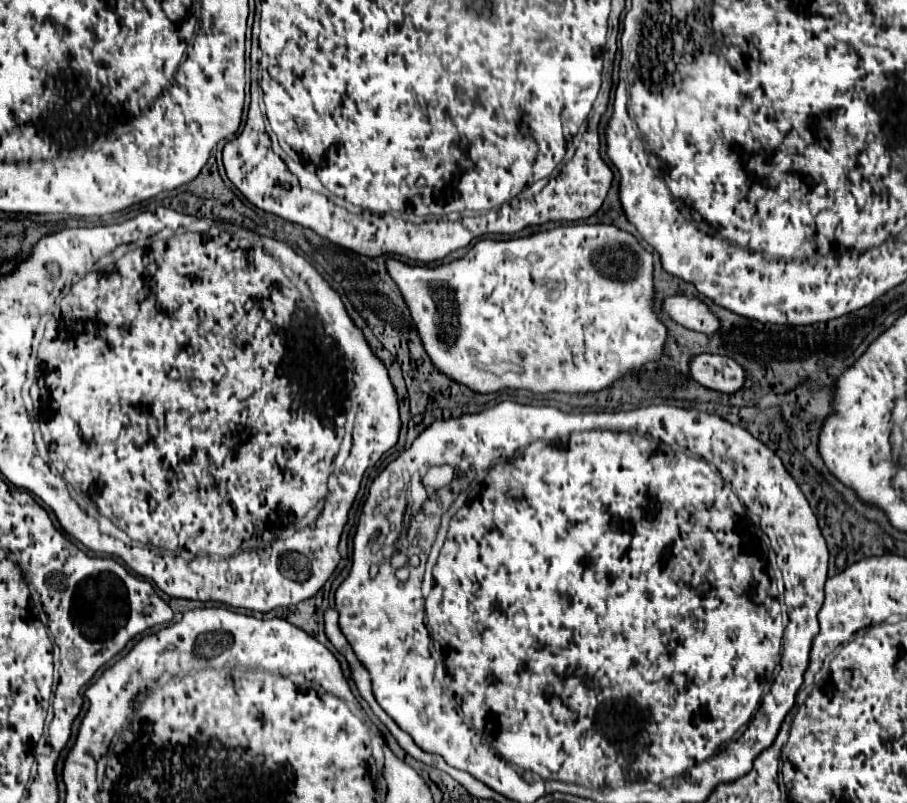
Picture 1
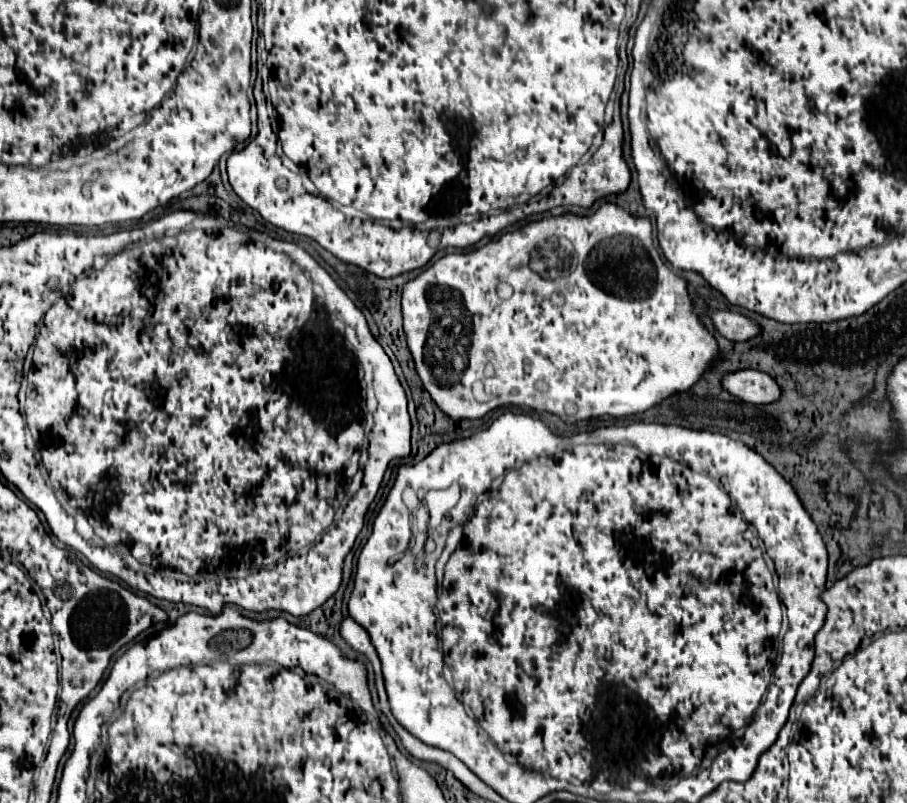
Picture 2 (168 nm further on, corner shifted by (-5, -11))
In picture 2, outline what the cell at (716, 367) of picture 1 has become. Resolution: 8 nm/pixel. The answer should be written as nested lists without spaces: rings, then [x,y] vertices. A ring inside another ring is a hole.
[[[758,370],[728,372],[722,376],[720,384],[728,394],[752,404],[770,404],[780,396],[778,384]]]

